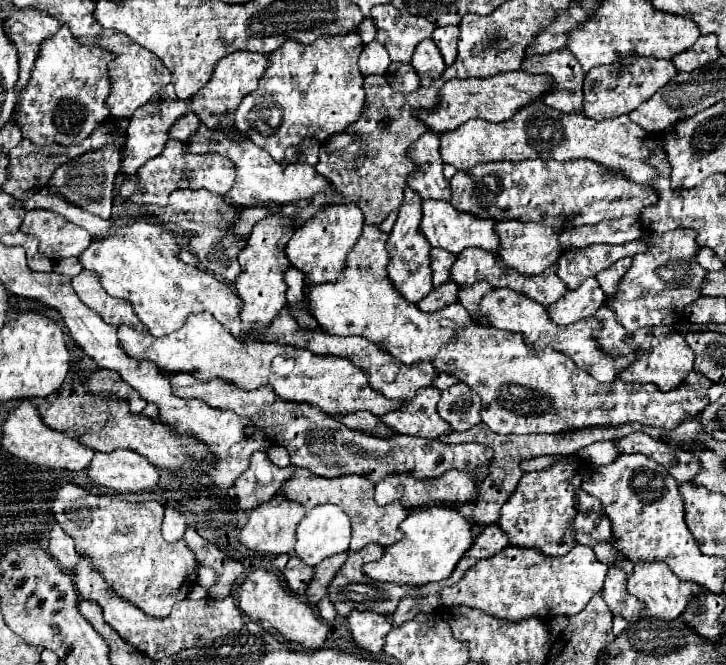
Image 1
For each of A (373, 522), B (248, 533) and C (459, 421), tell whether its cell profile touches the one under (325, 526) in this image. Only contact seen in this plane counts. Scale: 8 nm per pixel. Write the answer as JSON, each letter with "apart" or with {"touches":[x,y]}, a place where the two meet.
{"A":{"touches":[344,512]},"B":{"touches":[296,529]},"C":"apart"}

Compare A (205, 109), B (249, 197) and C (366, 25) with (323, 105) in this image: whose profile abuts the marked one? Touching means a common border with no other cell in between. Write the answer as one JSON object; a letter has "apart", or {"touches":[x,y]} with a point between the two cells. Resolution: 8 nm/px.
{"A":{"touches":[245,96]},"B":{"touches":[263,149]},"C":{"touches":[360,37]}}

